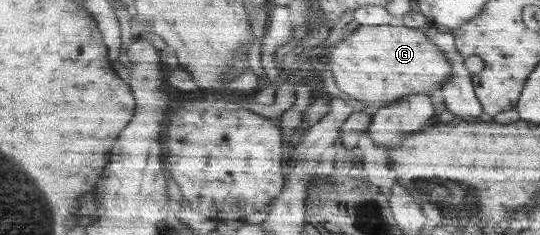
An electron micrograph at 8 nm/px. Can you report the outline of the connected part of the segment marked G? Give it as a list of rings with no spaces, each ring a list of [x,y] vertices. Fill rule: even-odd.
[[[398,22],[376,27],[360,26],[352,34],[347,34],[336,47],[329,57],[337,86],[341,92],[372,108],[384,108],[389,105],[389,99],[397,101],[411,93],[433,93],[437,85],[453,76],[453,63],[430,41],[425,30],[409,28]]]

